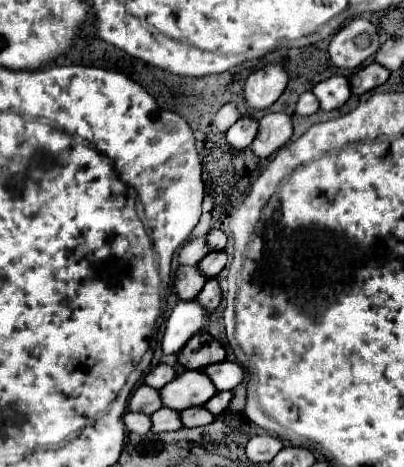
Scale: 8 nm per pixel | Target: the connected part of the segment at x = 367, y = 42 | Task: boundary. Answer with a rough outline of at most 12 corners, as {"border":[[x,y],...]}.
{"border":[[356,18],[334,34],[336,68],[358,68],[378,50],[372,22]]}

